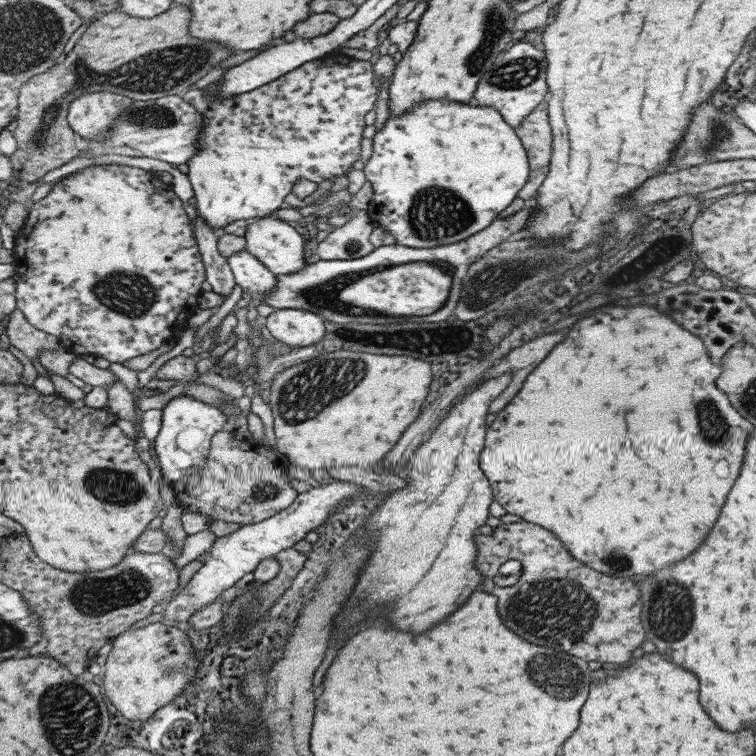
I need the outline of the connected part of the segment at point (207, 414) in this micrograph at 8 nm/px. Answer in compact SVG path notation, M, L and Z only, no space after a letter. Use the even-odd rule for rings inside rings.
M179 394L170 399L161 408L160 428L152 442L163 478L179 488L198 474L205 466L211 437L225 428L227 420L218 408L199 402L191 396Z

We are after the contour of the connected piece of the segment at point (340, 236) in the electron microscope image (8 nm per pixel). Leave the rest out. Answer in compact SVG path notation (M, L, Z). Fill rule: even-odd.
M358 210L347 222L328 232L327 237L317 244L317 258L344 261L369 254L374 249L369 243L369 235L374 227L366 210Z

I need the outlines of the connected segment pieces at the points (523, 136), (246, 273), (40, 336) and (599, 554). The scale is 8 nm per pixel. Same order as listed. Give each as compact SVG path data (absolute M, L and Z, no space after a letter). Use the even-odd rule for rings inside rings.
M545 100L521 121L521 125L516 127L514 132L528 159L528 178L516 197L530 204L535 198L537 187L548 174L551 156L551 132Z
M246 250L233 252L225 260L234 276L235 284L251 296L252 302L260 303L258 299L275 288L275 275Z
M16 308L9 314L9 319L7 318L5 334L9 344L27 356L29 360L38 360L37 356L43 350L53 350L61 346L57 337L52 337L31 326Z
M653 306L597 310L589 318L583 318L583 322L575 322L567 336L569 338L557 344L547 354L547 358L525 378L517 396L511 400L507 408L501 410L507 414L497 414L495 420L487 426L485 448L479 454L479 466L488 480L495 502L498 502L506 513L515 514L521 520L542 526L555 534L565 550L583 566L615 578L631 574L651 574L655 570L661 570L665 564L683 560L697 546L701 546L705 534L709 534L711 526L719 516L719 510L725 502L729 488L733 486L739 474L745 454L745 442L755 425L741 418L737 410L731 408L727 396L715 388L715 380L719 377L721 368L711 362L703 342L687 334L679 326L675 326L675 322L669 322L669 318L653 310ZM619 332L621 332L621 344L649 344L649 346L619 346ZM705 410L711 410L711 424L701 424L701 412ZM603 412L605 416L607 414L611 414L611 418L615 416L615 422L613 420L609 422L609 416L607 422L603 422Z

